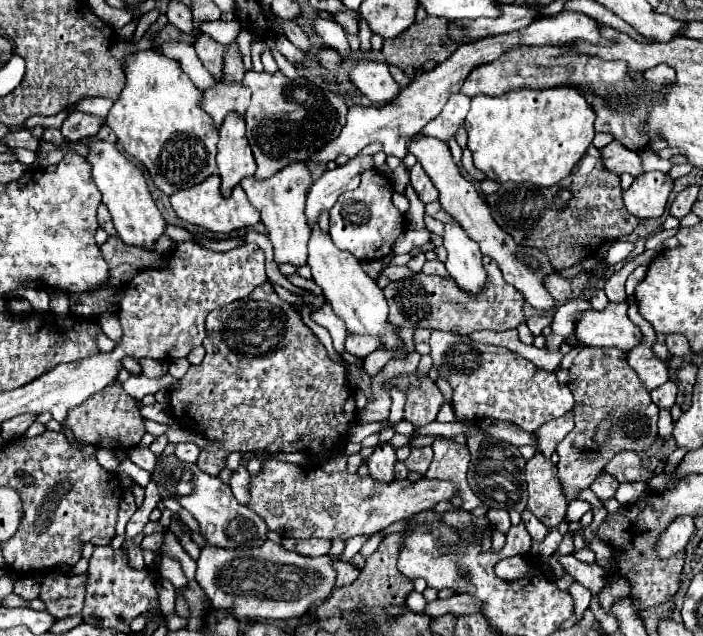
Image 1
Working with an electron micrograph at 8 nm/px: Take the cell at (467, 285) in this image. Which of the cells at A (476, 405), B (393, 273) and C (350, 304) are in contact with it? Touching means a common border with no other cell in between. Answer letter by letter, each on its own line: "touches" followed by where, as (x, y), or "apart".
A: apart
B: apart
C: apart

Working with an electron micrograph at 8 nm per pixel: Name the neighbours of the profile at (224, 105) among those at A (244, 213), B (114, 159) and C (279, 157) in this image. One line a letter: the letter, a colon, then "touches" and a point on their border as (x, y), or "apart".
A: apart
B: apart
C: touches (250, 97)

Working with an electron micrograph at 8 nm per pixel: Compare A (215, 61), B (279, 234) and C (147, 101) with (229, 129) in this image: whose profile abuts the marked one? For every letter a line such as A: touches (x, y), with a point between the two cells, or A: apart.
A: apart
B: touches (245, 177)
C: touches (216, 150)

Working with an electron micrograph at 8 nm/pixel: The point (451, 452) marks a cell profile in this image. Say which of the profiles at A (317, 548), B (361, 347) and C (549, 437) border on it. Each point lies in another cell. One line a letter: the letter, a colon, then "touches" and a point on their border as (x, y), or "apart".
A: apart
B: apart
C: apart

